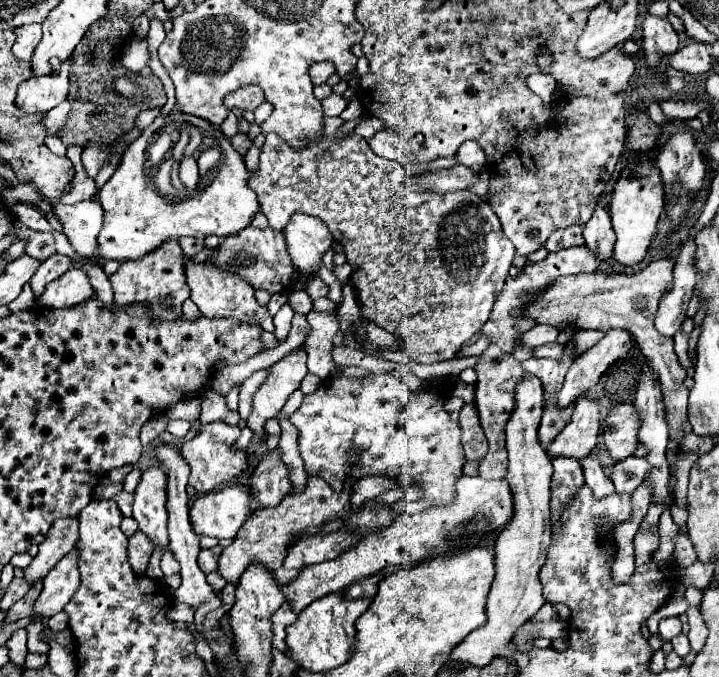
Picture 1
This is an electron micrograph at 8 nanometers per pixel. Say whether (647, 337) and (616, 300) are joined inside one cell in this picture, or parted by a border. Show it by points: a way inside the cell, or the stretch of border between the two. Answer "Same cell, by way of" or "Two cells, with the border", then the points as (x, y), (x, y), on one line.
Same cell, by way of (631, 320)

